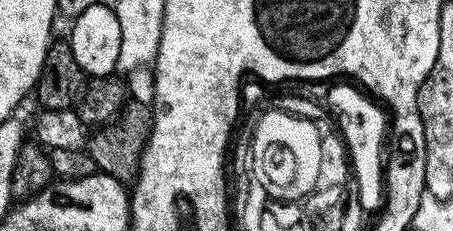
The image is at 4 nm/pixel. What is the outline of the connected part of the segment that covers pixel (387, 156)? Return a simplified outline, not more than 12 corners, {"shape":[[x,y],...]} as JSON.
{"shape":[[357,78],[331,106],[351,148],[365,204],[389,208],[397,108]]}

